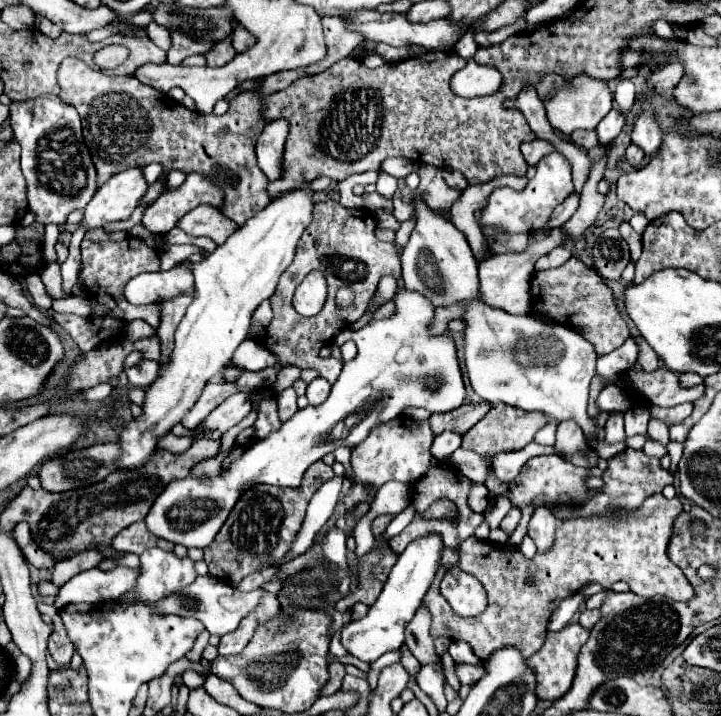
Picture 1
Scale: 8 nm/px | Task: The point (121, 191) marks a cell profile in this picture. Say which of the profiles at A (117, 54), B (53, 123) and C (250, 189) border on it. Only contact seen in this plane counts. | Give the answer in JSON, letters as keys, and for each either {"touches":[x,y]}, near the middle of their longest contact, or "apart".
{"A":"apart","B":{"touches":[90,199]},"C":{"touches":[119,172]}}

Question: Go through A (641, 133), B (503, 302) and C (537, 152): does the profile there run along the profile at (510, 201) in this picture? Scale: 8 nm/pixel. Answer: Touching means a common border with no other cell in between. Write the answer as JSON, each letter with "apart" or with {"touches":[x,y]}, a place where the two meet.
{"A":"apart","B":{"touches":[537,232]},"C":{"touches":[544,156]}}

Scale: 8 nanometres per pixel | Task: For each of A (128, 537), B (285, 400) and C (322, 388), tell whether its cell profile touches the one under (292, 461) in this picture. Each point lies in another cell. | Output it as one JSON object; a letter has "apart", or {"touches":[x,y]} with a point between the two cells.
{"A":{"touches":[156,535]},"B":{"touches":[291,416]},"C":{"touches":[324,401]}}

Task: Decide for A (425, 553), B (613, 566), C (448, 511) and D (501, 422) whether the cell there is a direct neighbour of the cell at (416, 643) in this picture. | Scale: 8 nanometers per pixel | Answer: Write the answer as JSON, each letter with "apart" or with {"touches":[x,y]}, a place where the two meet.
{"A":{"touches":[408,623]},"B":{"touches":[430,620]},"C":"apart","D":"apart"}

